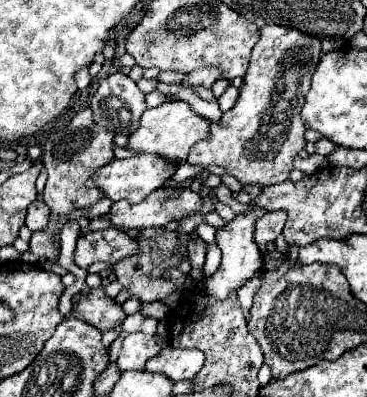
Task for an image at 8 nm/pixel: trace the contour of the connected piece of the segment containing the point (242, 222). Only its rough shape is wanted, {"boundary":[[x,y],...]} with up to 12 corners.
{"boundary":[[265,207],[249,209],[217,229],[223,253],[205,291],[227,297],[251,279],[263,257],[253,231]]}

